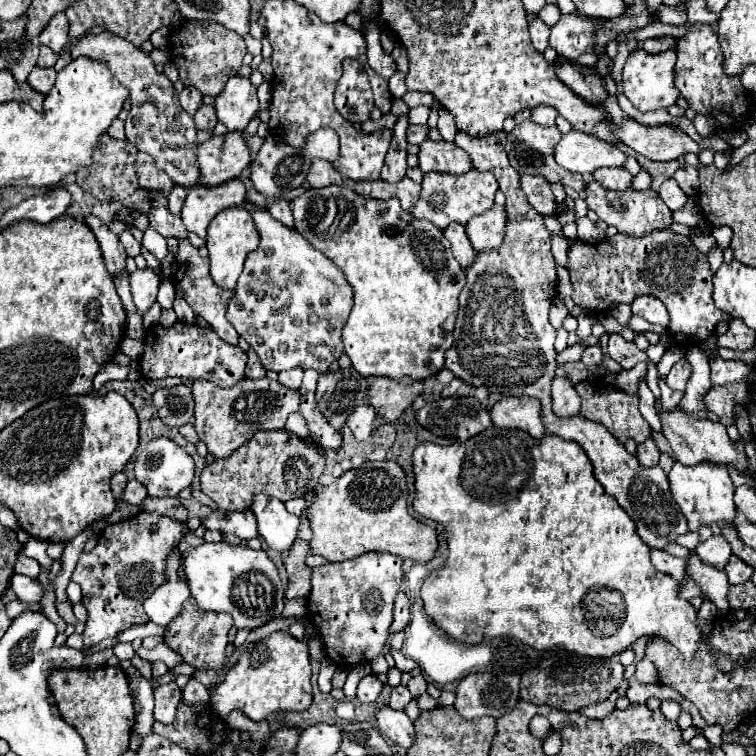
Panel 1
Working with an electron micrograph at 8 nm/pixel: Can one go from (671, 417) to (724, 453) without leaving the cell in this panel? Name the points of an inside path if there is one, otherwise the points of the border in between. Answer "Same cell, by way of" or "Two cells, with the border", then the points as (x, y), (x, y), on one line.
Same cell, by way of (716, 449)

